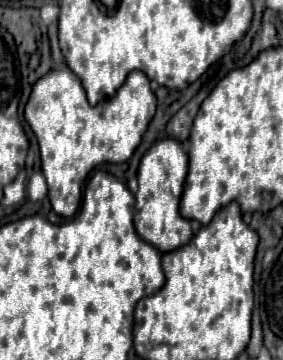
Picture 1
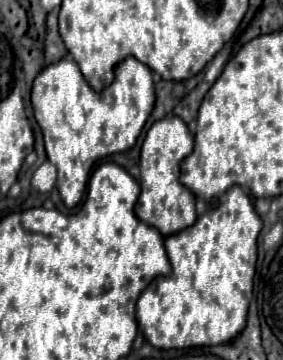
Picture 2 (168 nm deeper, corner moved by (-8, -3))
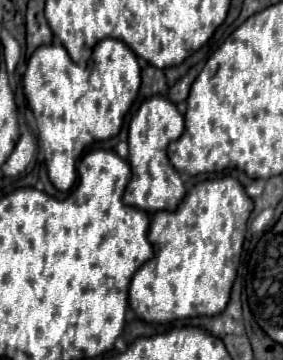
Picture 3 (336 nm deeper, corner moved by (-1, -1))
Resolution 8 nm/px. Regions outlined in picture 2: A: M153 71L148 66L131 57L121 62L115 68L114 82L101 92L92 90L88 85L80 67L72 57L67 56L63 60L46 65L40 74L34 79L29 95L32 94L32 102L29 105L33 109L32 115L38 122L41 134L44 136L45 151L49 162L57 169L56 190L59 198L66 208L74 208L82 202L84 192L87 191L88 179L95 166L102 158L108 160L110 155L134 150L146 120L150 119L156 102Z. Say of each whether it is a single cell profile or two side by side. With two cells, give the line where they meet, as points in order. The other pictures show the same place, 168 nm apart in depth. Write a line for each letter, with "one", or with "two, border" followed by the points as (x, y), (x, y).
A: one

